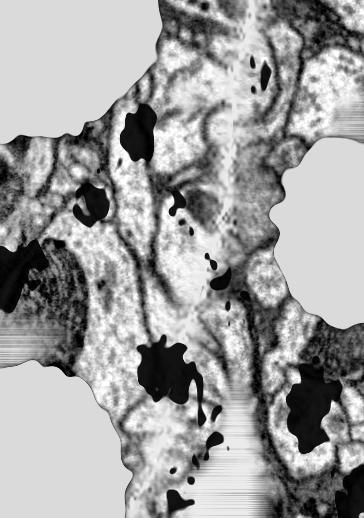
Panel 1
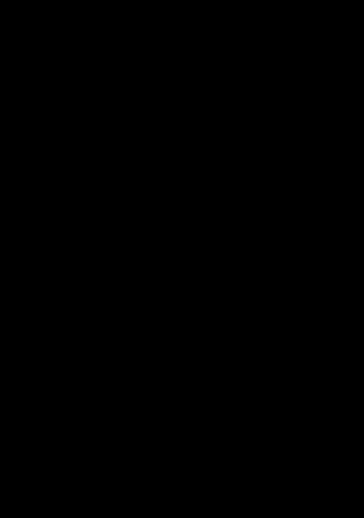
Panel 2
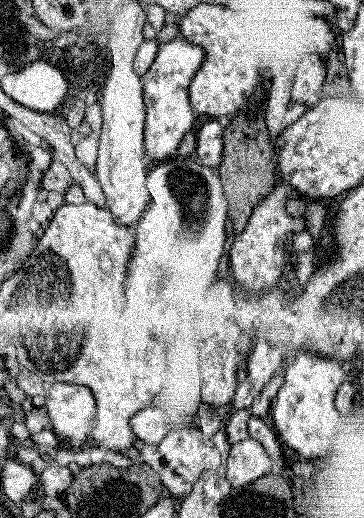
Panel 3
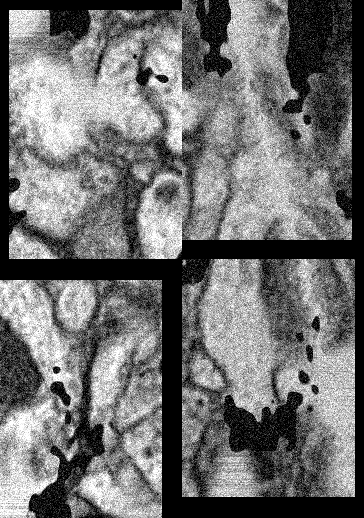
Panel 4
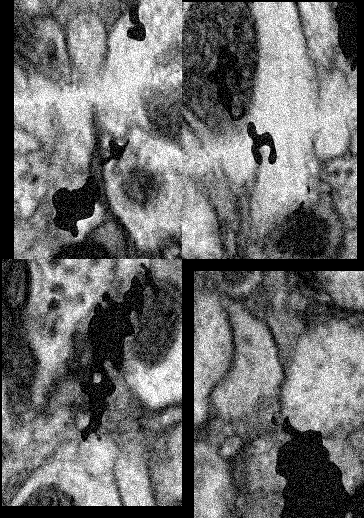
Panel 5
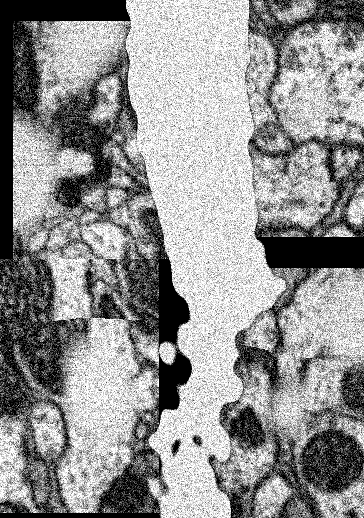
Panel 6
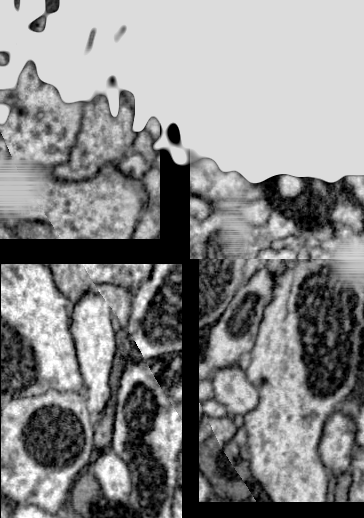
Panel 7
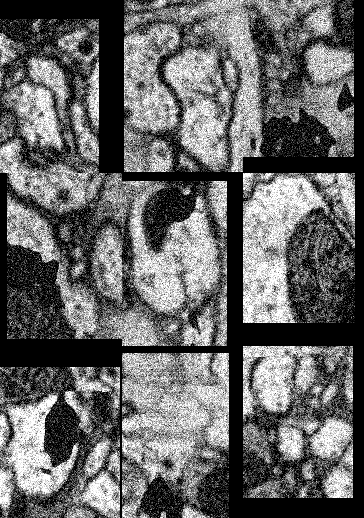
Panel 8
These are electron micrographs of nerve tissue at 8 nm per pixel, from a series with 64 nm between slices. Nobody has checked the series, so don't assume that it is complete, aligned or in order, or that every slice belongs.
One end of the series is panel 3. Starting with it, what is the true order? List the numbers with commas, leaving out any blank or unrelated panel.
3, 8, 1, 4, 5, 6, 7

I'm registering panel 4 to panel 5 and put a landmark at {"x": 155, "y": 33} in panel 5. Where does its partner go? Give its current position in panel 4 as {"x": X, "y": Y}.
{"x": 8, "y": 301}

